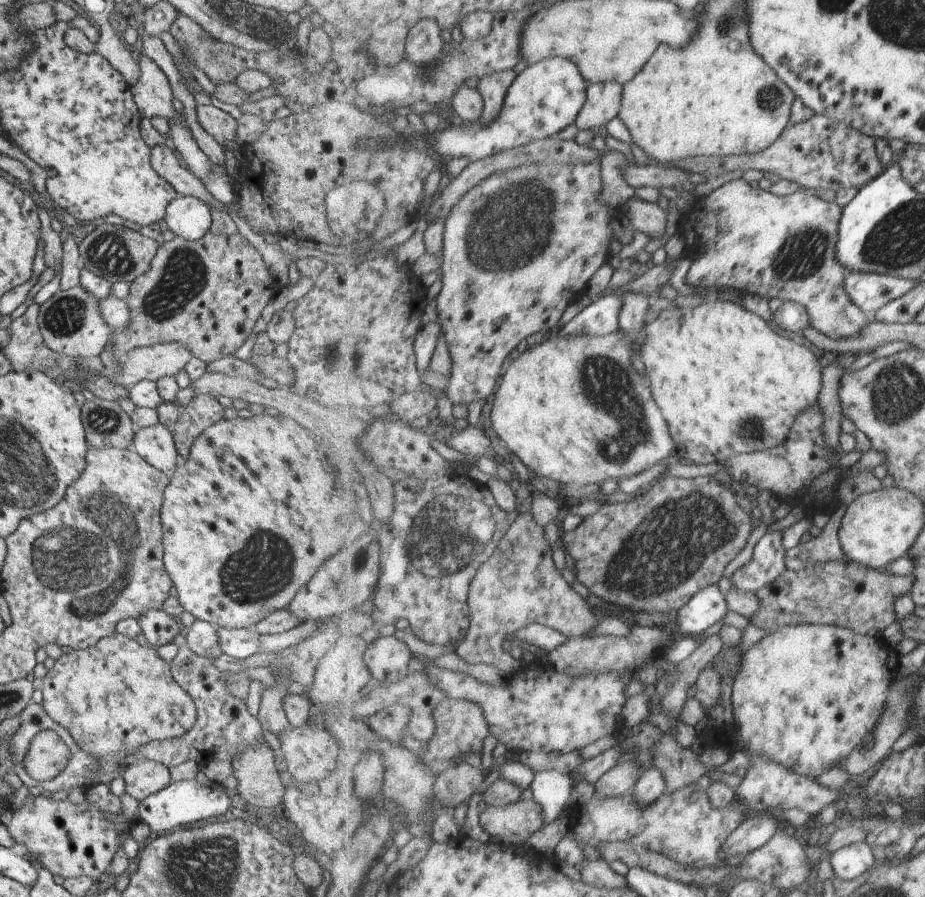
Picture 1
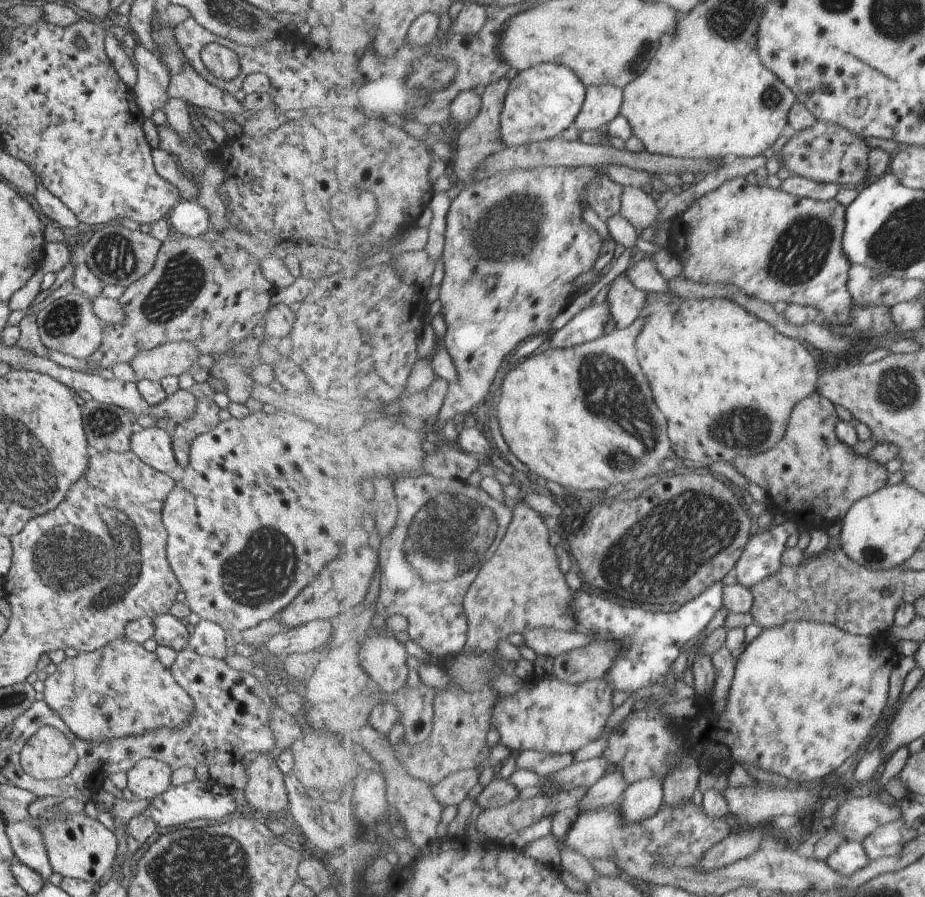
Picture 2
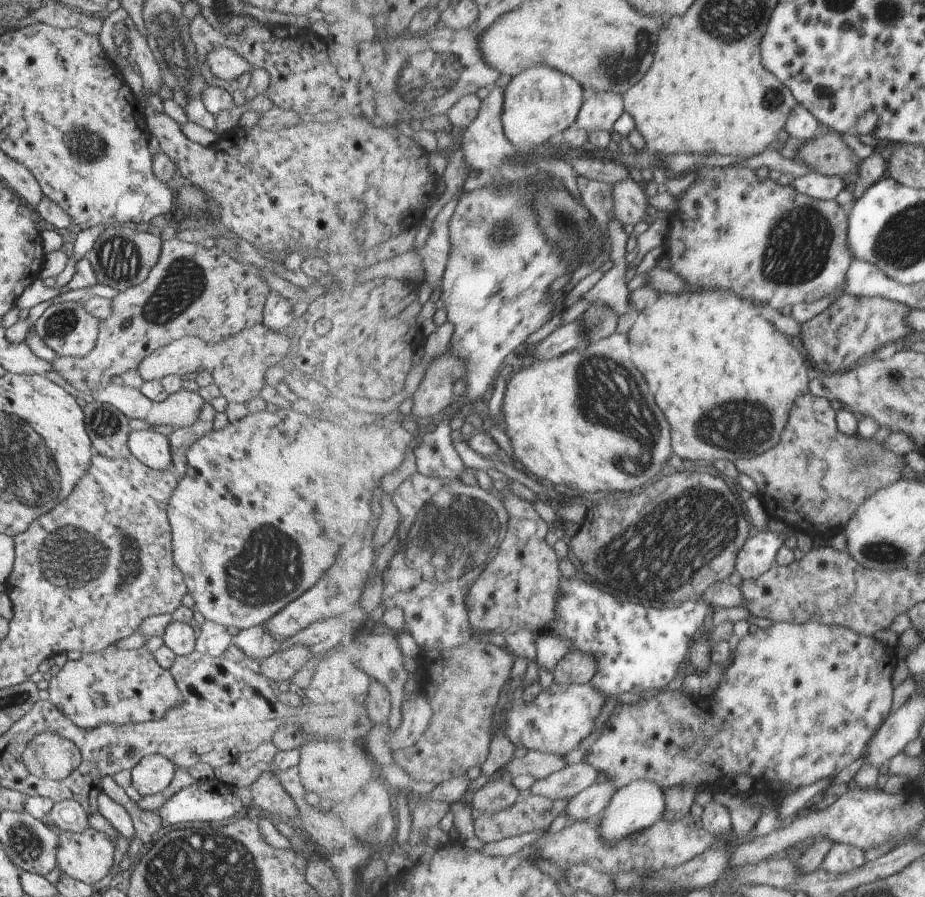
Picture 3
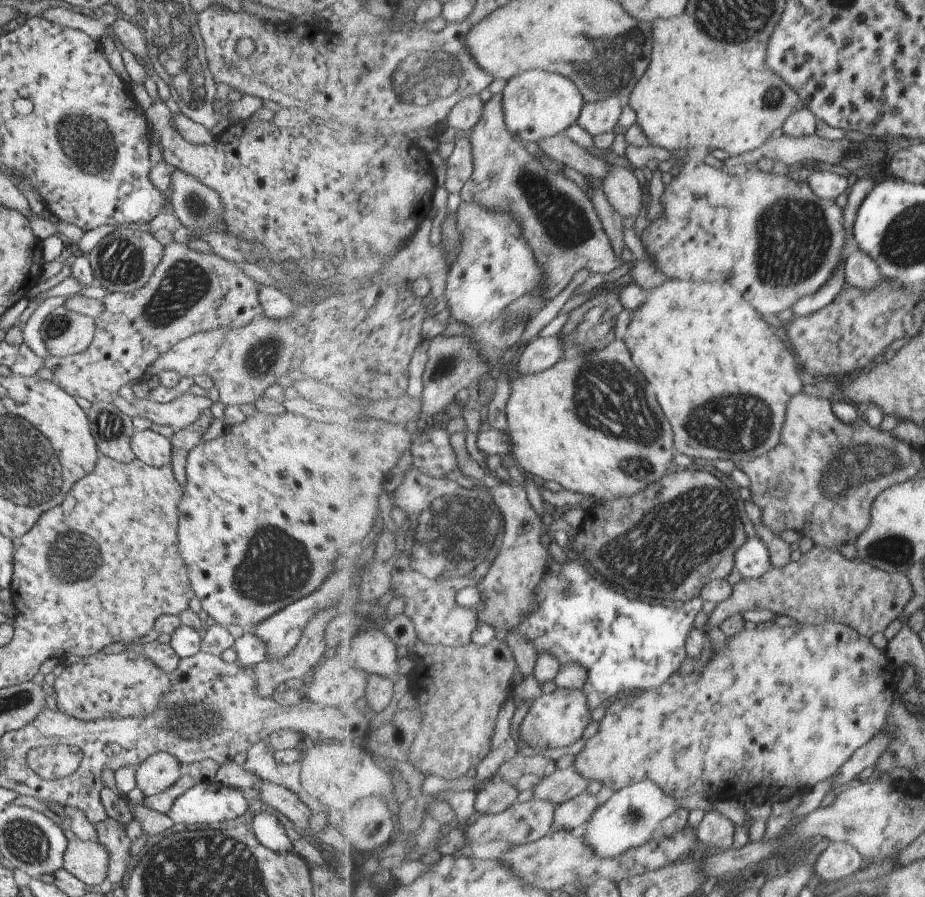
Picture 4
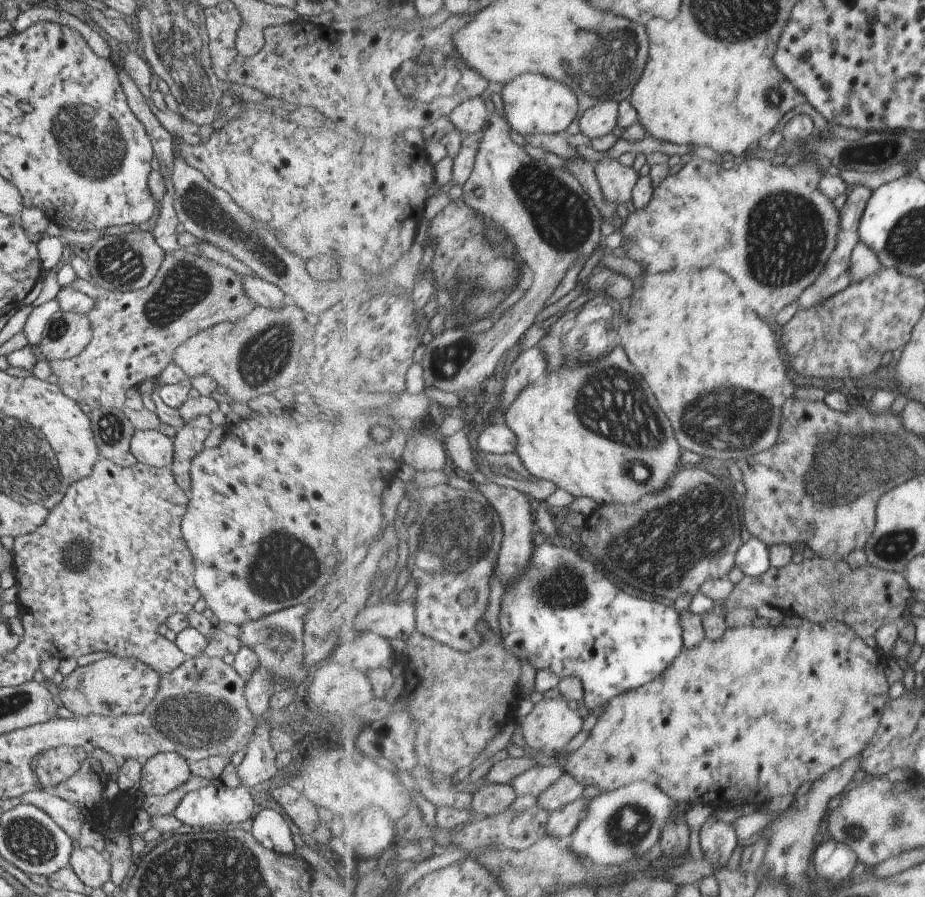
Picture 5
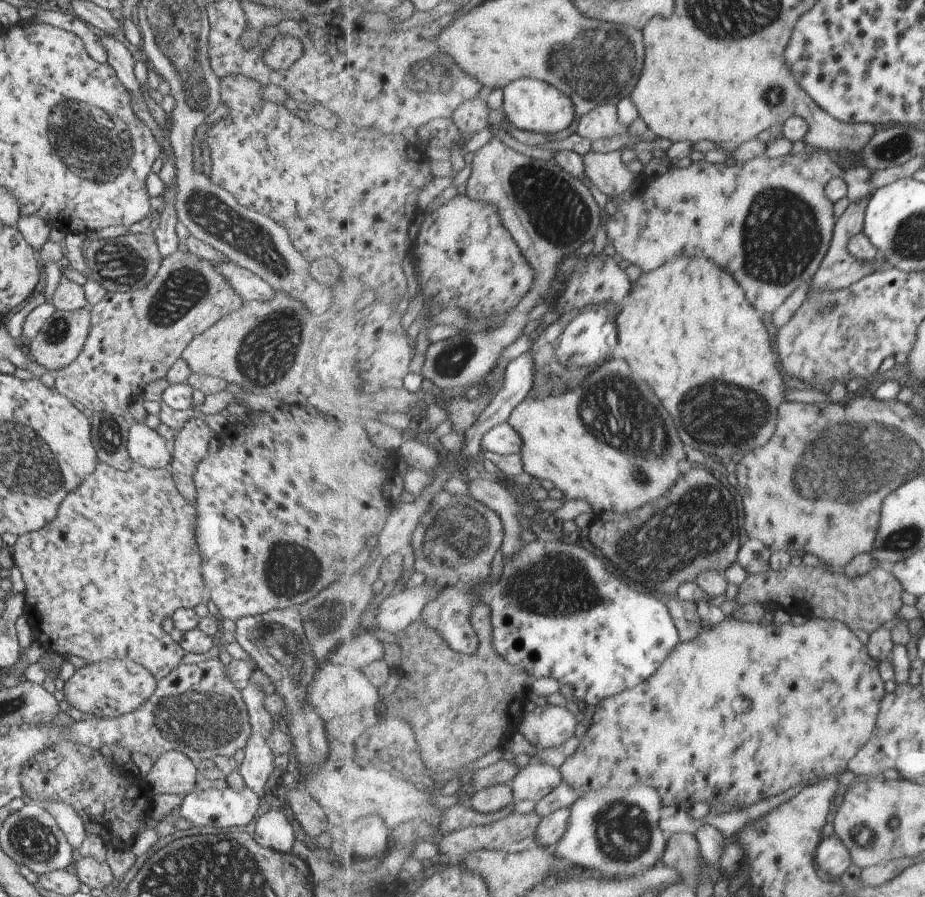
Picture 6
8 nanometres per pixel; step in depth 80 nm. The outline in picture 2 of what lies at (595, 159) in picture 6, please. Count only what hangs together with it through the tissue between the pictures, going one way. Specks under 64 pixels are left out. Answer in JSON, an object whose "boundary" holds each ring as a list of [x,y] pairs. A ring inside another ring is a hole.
{"boundary":[[[626,186],[622,194],[620,213],[639,231],[657,222],[659,209],[649,193],[636,186]]]}

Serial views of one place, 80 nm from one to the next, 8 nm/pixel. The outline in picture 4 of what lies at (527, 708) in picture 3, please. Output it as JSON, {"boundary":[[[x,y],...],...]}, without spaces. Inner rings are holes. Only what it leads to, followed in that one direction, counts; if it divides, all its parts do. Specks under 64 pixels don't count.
{"boundary":[[[558,687],[552,693],[541,694],[532,703],[519,726],[519,741],[533,748],[563,748],[577,742],[591,722],[591,709],[585,690]]]}

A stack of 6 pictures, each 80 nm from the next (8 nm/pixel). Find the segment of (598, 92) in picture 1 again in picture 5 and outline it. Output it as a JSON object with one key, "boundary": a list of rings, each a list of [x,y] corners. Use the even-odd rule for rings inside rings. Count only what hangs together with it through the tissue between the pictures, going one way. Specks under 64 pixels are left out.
{"boundary":[[[600,101],[587,109],[579,120],[580,134],[589,139],[618,132],[619,105],[617,101]]]}

